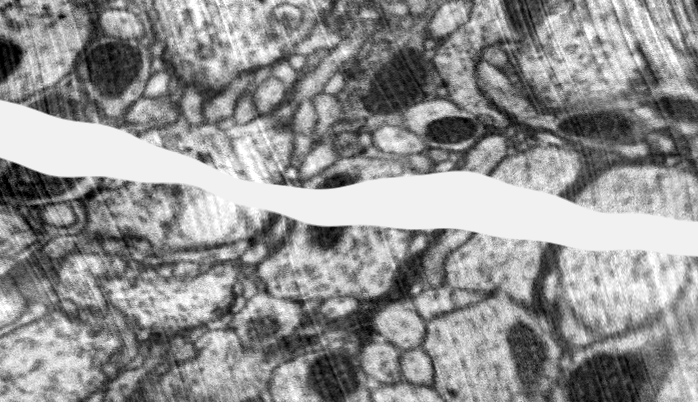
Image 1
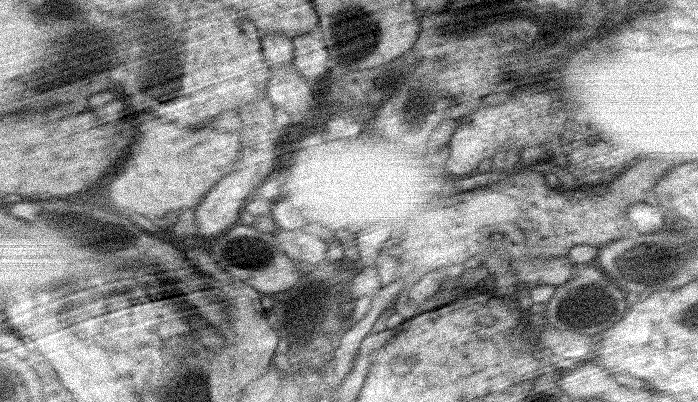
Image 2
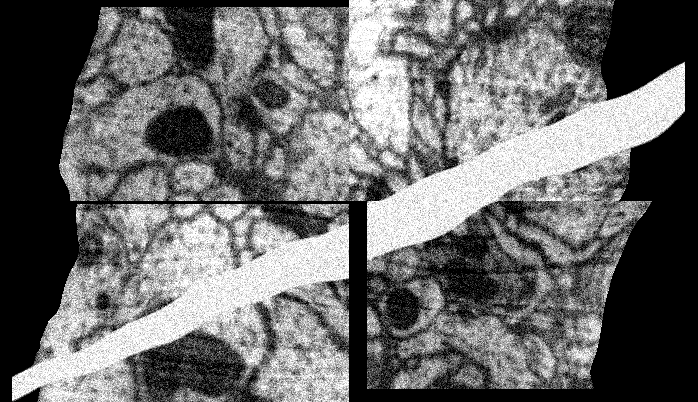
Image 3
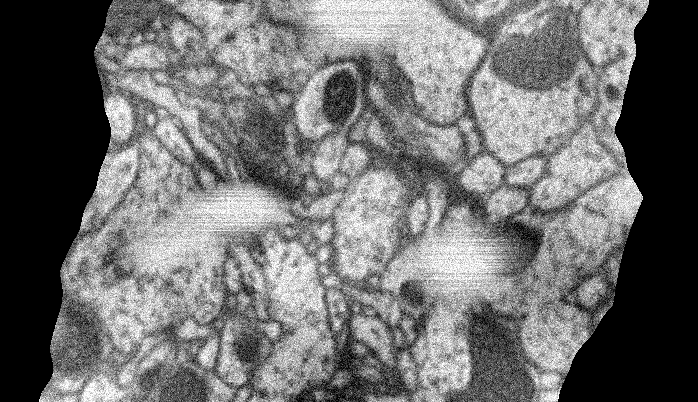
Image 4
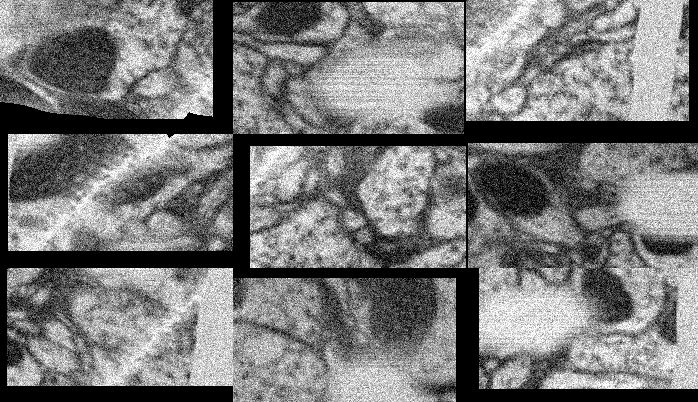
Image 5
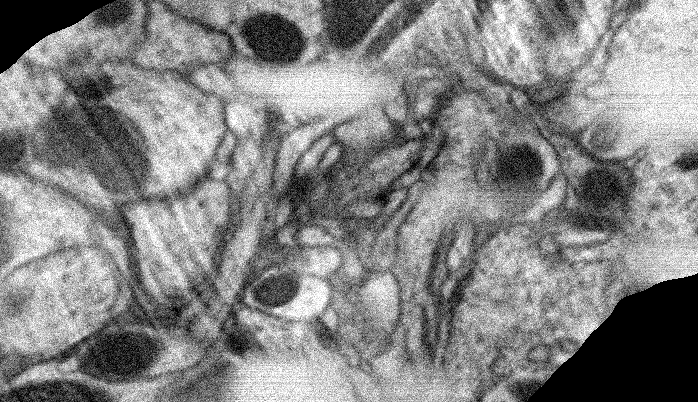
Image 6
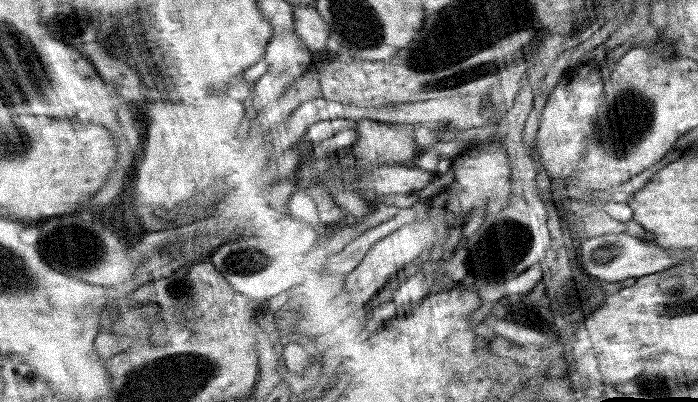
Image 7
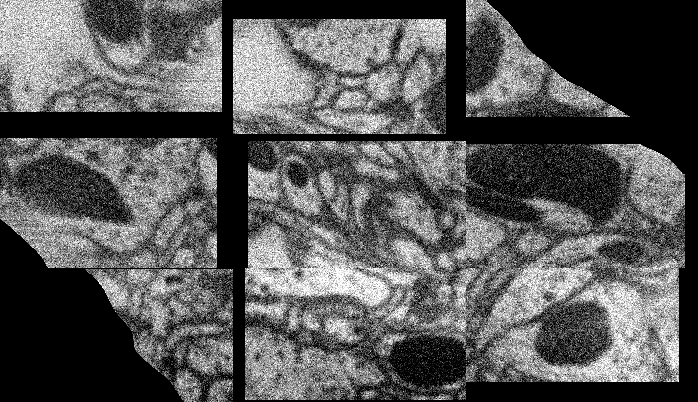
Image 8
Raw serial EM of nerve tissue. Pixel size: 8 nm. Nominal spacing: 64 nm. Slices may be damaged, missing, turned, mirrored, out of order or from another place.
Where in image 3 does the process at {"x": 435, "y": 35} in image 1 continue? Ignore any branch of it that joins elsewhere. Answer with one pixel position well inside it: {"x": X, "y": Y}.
{"x": 542, "y": 360}

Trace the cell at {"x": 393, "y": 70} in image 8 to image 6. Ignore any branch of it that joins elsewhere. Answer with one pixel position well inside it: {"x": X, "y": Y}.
{"x": 245, "y": 114}

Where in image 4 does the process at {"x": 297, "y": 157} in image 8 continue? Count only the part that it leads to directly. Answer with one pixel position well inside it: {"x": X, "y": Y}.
{"x": 328, "y": 152}

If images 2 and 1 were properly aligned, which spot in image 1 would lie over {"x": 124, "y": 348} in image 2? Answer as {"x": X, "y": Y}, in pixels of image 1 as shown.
{"x": 587, "y": 45}

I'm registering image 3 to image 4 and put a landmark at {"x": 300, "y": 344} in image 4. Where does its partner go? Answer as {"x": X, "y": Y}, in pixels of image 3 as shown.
{"x": 367, "y": 29}

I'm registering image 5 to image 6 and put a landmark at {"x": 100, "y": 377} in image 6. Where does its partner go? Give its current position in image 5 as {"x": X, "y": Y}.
{"x": 479, "y": 189}

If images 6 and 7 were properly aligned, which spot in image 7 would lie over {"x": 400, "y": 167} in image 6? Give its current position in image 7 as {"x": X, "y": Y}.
{"x": 400, "y": 186}

